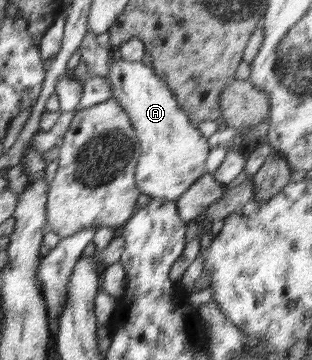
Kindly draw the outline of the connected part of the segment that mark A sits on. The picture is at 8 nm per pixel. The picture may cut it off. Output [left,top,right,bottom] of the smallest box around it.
[105,48,211,201]

